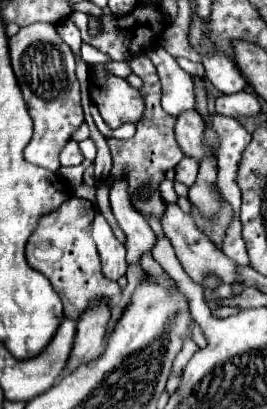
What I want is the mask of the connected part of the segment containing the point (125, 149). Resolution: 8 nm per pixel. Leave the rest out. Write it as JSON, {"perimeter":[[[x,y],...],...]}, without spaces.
{"perimeter":[[[147,54],[135,56],[129,60],[129,66],[133,70],[133,74],[143,78],[143,98],[145,98],[145,114],[143,120],[137,124],[137,132],[133,138],[129,140],[117,140],[117,138],[107,138],[107,144],[111,148],[113,154],[113,170],[111,170],[111,178],[119,178],[119,176],[127,176],[129,178],[129,192],[131,192],[131,200],[135,204],[135,208],[139,208],[139,212],[143,212],[143,216],[157,216],[159,218],[159,208],[163,208],[163,198],[159,194],[159,184],[163,182],[167,170],[171,170],[173,166],[179,164],[179,160],[185,156],[183,150],[179,148],[175,134],[173,134],[173,126],[175,126],[175,116],[167,114],[161,108],[161,84],[159,84],[159,76],[157,70],[153,66],[153,62],[149,60]]]}

